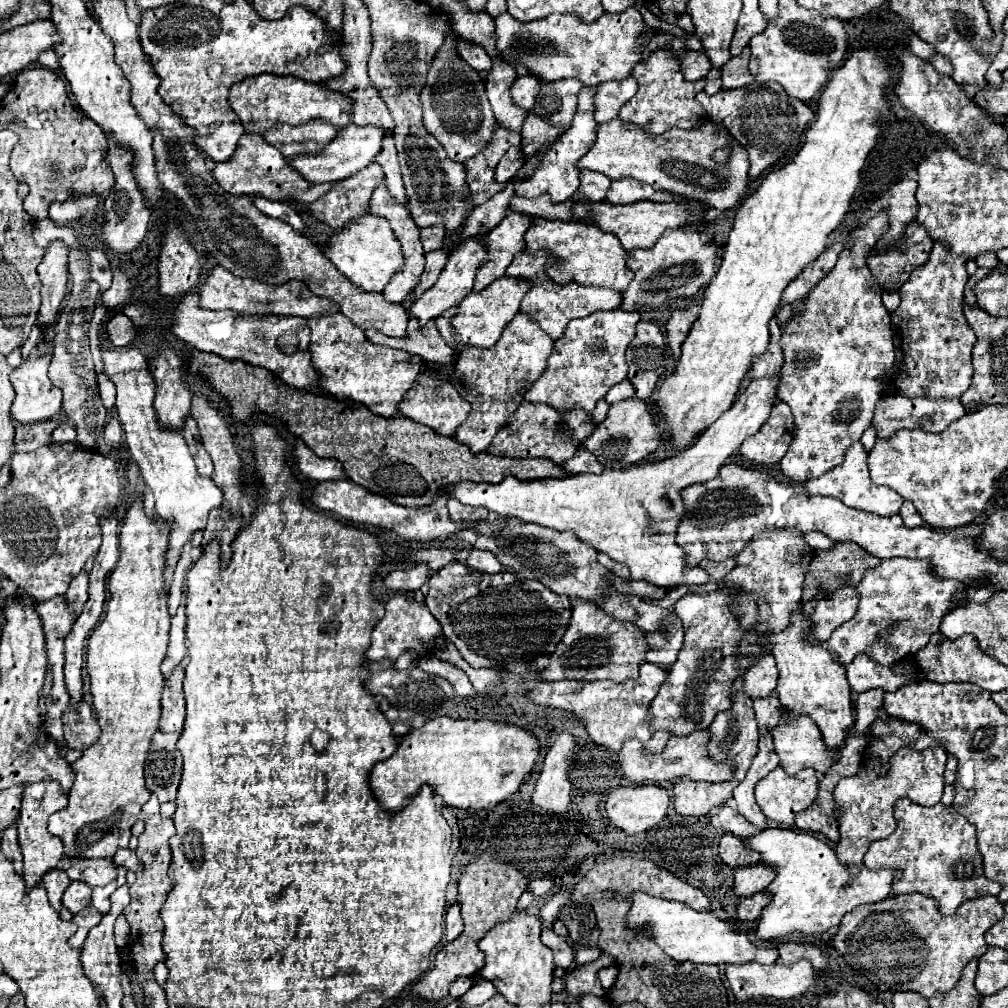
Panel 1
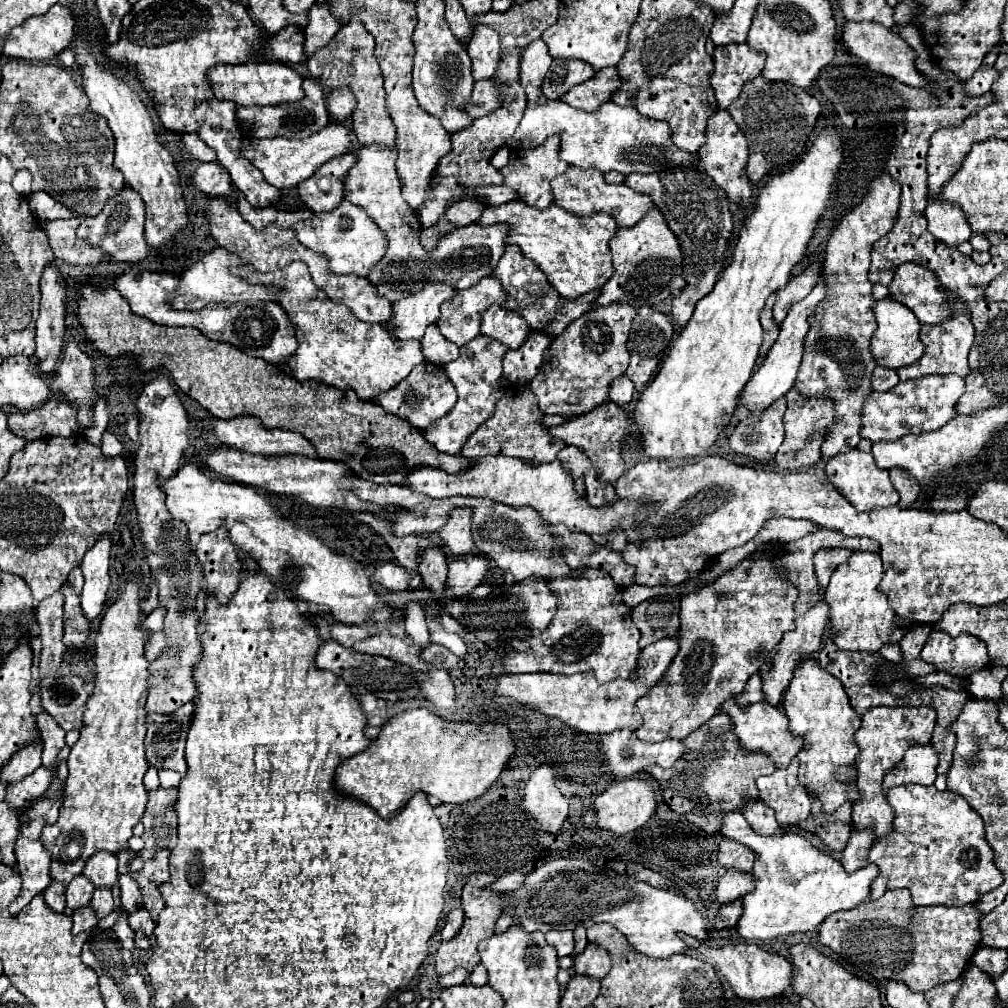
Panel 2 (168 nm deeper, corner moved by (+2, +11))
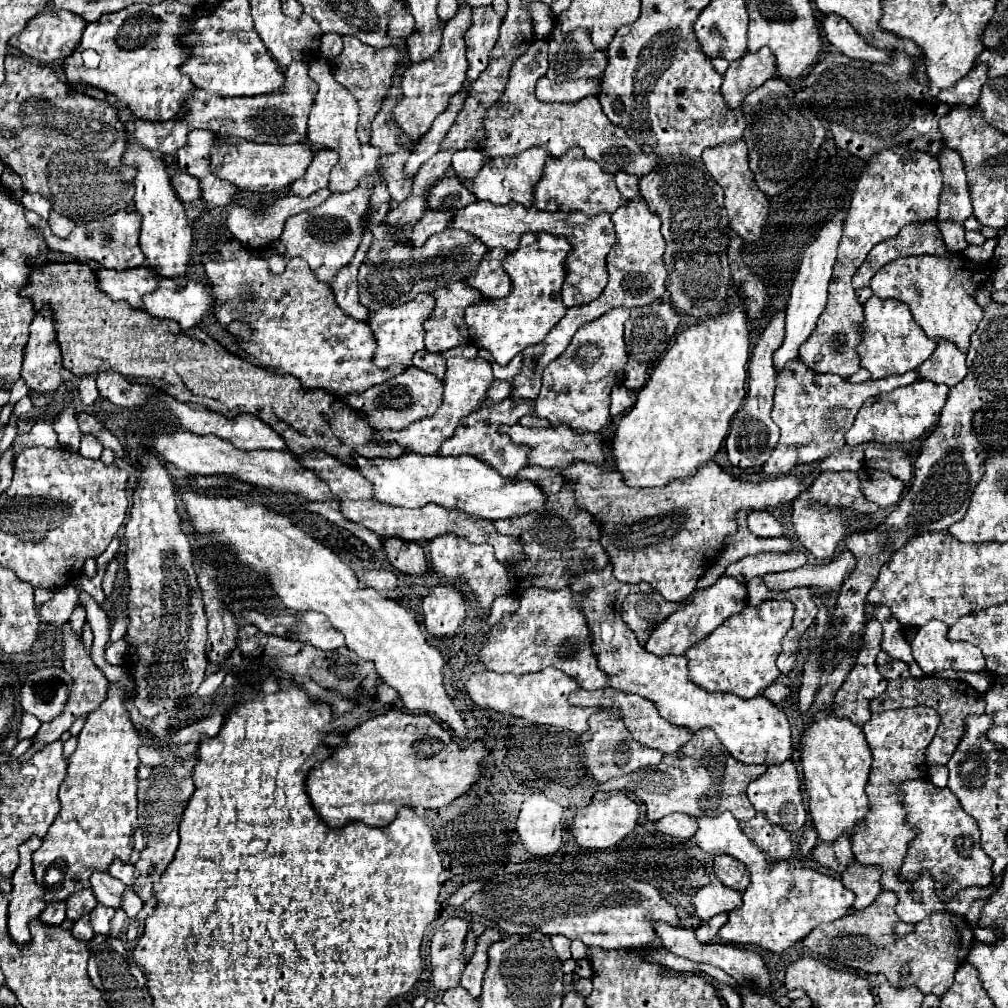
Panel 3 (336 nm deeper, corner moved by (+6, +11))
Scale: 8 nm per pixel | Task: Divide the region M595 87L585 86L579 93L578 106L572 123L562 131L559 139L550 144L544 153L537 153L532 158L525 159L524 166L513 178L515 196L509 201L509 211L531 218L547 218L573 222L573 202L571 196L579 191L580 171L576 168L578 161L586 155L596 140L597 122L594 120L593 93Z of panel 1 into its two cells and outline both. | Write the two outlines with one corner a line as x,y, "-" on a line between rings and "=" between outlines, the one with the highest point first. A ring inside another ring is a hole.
585,86
579,93
578,106
572,123
562,131
559,139
550,144
544,153
537,153
525,159
524,166
513,178
513,192
523,199
534,199
540,195
548,195
553,204
561,204
579,191
580,171
576,168
578,161
586,155
596,140
597,122
594,120
593,93
595,87
=
540,195
534,199
523,199
514,196
509,201
509,211
518,212
521,215
530,215
531,218
547,218
551,220
563,220
573,222
573,202
565,200
561,204
553,204
548,195

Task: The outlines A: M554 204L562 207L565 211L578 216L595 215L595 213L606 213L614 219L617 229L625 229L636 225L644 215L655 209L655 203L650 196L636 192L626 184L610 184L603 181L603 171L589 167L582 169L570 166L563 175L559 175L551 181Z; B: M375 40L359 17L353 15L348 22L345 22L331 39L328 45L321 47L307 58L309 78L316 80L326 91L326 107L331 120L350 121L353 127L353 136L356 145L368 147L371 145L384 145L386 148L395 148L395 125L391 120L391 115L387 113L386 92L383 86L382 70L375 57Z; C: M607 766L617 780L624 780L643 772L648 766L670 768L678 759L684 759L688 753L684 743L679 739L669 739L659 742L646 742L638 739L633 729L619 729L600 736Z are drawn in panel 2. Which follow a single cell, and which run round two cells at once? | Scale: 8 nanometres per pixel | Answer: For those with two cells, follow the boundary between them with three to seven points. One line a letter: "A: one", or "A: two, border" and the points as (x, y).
A: one
B: two, border (326, 92), (344, 87), (350, 91), (354, 98), (354, 107), (349, 118), (350, 120)
C: one

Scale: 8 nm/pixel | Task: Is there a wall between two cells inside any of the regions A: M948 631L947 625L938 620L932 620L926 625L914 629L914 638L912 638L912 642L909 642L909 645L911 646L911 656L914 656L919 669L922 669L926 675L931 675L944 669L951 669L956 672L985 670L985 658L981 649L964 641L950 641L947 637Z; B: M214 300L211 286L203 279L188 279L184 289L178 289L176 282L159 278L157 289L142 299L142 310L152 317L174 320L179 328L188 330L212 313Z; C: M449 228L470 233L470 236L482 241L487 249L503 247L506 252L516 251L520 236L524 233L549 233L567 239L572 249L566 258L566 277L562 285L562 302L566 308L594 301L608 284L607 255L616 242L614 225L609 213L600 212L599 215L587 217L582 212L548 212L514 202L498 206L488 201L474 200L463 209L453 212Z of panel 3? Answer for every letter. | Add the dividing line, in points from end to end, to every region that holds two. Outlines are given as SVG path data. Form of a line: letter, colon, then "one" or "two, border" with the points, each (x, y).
A: one
B: one
C: one

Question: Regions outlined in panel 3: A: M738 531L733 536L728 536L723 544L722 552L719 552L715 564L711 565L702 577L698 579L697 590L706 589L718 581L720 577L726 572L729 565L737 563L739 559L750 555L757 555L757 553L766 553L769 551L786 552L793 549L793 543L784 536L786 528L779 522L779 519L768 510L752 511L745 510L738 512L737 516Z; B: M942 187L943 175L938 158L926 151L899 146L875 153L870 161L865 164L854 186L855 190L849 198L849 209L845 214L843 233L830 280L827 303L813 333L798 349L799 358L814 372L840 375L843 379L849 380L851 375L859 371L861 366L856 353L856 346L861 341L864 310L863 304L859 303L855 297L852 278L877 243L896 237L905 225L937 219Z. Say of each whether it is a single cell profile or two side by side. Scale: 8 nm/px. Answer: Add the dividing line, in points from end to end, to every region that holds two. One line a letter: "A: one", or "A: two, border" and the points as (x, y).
A: two, border (749, 512), (746, 517), (746, 523), (755, 535), (783, 535)
B: one

